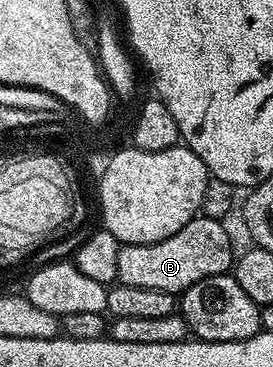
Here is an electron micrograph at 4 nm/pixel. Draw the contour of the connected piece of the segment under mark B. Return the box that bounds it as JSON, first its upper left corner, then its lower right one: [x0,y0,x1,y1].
[118,215,234,295]

